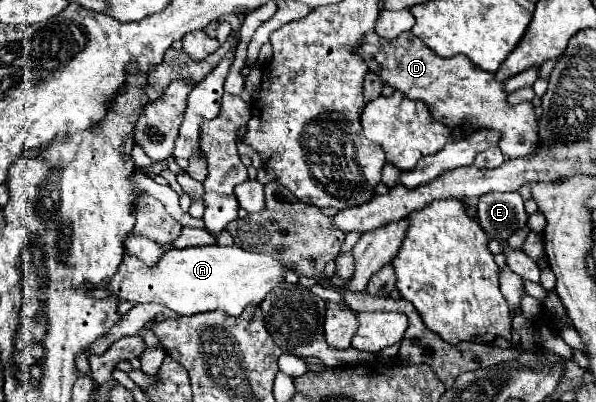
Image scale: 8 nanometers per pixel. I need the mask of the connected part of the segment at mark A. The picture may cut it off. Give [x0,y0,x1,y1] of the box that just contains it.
[91,246,285,316]

